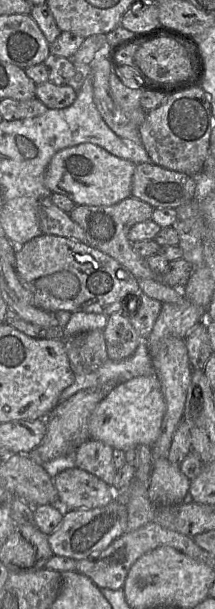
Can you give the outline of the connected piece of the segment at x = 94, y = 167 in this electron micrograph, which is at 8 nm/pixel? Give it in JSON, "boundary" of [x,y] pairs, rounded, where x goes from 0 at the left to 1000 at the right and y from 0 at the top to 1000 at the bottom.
{"boundary":[[[386,235],[270,248],[237,261],[205,291],[228,319],[316,323],[353,337],[516,338],[614,322],[633,271],[540,258],[465,240]]]}

